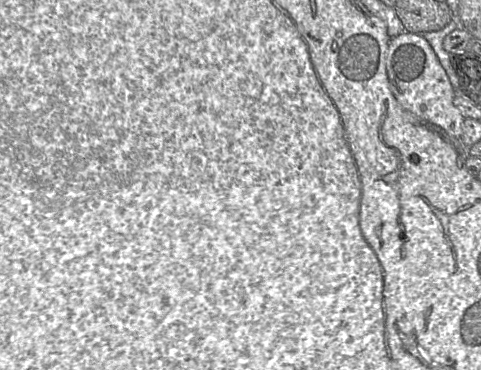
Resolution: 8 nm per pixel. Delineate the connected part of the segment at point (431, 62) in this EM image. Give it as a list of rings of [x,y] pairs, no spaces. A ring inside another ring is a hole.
[[[404,31],[390,39],[386,71],[390,90],[405,110],[439,126],[449,136],[461,138],[465,117],[453,103],[455,90],[431,45],[421,34]]]

